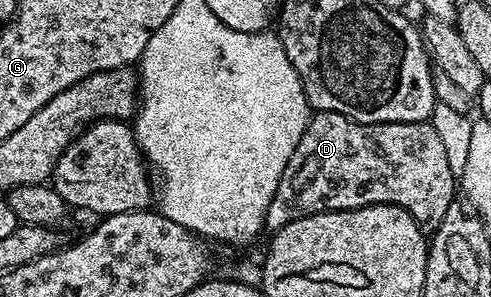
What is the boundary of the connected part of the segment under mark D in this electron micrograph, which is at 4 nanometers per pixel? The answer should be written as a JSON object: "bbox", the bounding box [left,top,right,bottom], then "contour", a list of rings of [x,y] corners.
{"bbox":[265,111,455,234],"contour":[[[314,111],[309,117],[309,125],[303,130],[303,138],[299,138],[295,154],[291,154],[279,178],[279,186],[265,215],[265,228],[276,230],[292,220],[324,211],[346,212],[368,204],[394,204],[409,211],[421,225],[422,232],[432,234],[443,222],[447,206],[453,204],[453,188],[455,192],[455,177],[447,166],[443,143],[429,122],[356,124],[343,114]]]}

